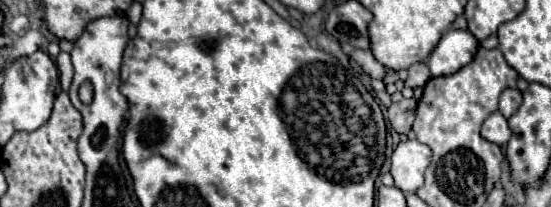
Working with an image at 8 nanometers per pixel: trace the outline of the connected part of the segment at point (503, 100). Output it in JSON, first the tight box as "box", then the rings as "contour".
{"box":[499,88,521,118],"contour":[[[509,88],[509,90],[505,90],[501,94],[501,98],[499,98],[499,112],[505,118],[513,116],[519,110],[519,106],[521,106],[521,92],[517,88]]]}

